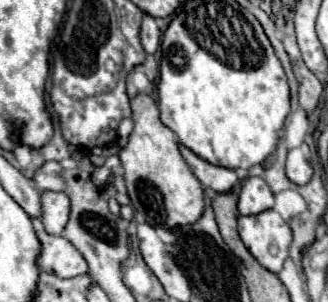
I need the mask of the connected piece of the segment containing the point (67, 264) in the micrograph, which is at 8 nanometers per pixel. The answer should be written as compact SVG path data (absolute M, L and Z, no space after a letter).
M40 219L32 221L36 235L42 243L42 253L38 259L38 265L46 273L54 273L60 279L70 279L88 273L88 263L82 257L82 253L64 237L46 233Z

